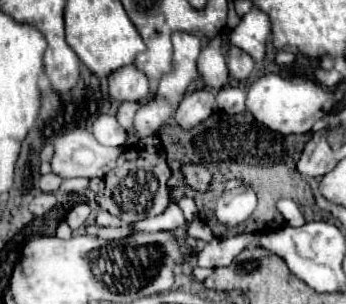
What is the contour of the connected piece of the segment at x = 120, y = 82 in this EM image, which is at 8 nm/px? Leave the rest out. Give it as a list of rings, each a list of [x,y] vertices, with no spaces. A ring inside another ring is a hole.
[[[125,66],[109,76],[109,94],[119,100],[143,100],[149,94],[149,78],[135,66]]]

